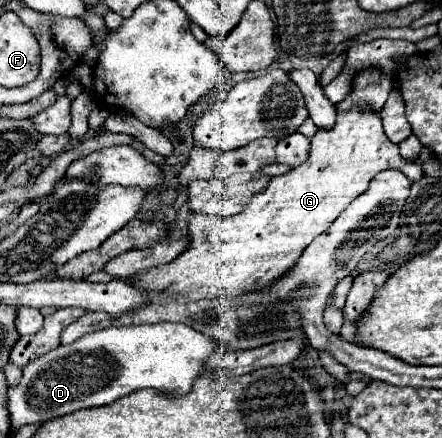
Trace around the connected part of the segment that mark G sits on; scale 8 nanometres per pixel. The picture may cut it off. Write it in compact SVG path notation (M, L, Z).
M360 106L356 110L352 108L350 112L338 112L334 128L316 132L316 136L312 138L310 158L302 166L296 166L292 172L288 172L284 176L272 178L268 188L264 192L252 196L246 210L242 210L236 216L220 218L220 216L192 214L190 226L188 226L190 248L184 254L180 254L176 260L172 260L164 266L156 266L152 270L146 270L144 274L140 274L140 278L128 278L128 282L132 282L138 290L142 290L150 296L148 304L144 304L136 310L130 310L128 314L120 314L120 316L110 316L104 312L86 312L76 322L72 322L70 326L64 328L62 344L72 344L74 340L78 340L84 334L90 334L90 332L96 332L102 328L110 328L110 326L154 324L154 322L162 322L162 320L184 322L190 328L214 338L216 346L224 348L224 350L246 350L246 348L266 346L268 342L296 338L296 334L304 336L296 314L286 310L286 306L276 302L276 298L268 298L268 300L252 302L252 304L238 302L238 298L248 292L256 292L256 290L264 290L264 288L272 286L276 280L282 278L282 274L292 270L290 266L296 266L304 248L316 236L320 236L324 230L328 230L328 226L332 226L332 222L360 194L364 194L364 190L368 190L370 180L378 172L388 170L388 168L400 170L412 182L416 182L424 176L420 164L408 164L406 160L402 160L398 146L388 140L388 136L382 130L380 112L374 112L368 106Z

